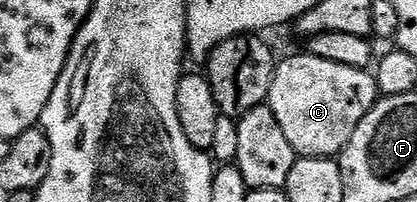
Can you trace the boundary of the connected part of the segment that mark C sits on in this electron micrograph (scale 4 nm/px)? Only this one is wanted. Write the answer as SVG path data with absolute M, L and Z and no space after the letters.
M303 54L290 56L275 67L268 106L299 157L334 158L345 150L356 126L379 99L378 81L369 71Z

